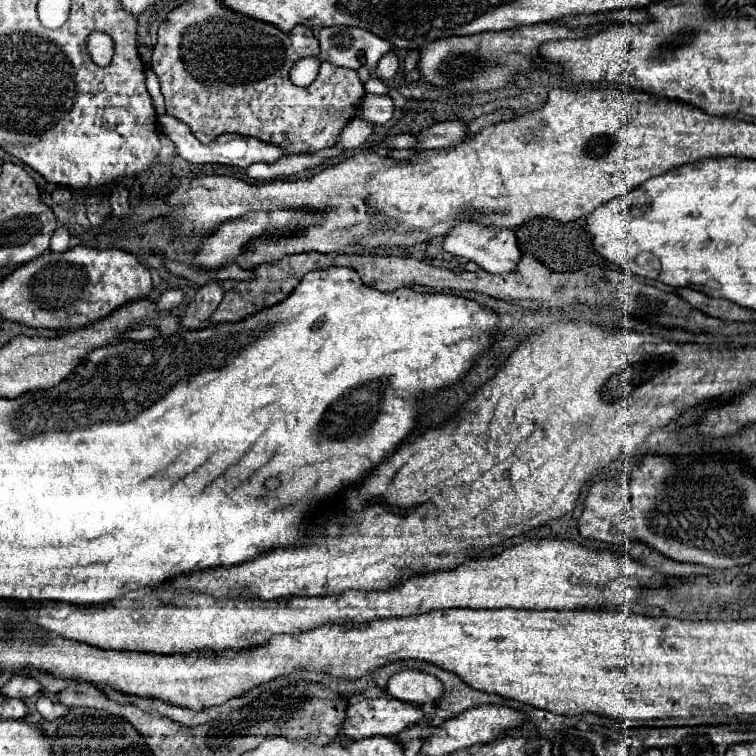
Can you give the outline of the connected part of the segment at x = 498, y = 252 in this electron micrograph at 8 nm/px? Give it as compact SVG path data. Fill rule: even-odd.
M461 220L449 234L443 236L443 250L455 256L463 256L467 260L475 260L483 270L491 274L503 274L515 270L515 264L521 256L515 240L515 232L511 228L491 228L475 220Z

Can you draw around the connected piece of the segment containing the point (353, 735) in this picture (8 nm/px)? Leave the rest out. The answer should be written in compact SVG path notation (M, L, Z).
M383 696L383 698L363 698L357 700L355 704L349 704L347 708L347 720L341 728L341 736L345 740L361 740L361 738L369 738L369 736L391 736L391 734L399 734L415 724L419 724L425 718L425 712L421 706L411 704L411 702L403 702L391 696Z

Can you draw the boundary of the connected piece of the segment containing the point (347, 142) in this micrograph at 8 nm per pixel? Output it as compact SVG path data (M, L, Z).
M353 118L341 130L339 140L337 140L337 144L333 148L341 148L345 152L355 150L355 148L361 148L367 142L367 138L369 138L371 132L373 132L373 124L369 124L365 120L359 120L359 118Z

